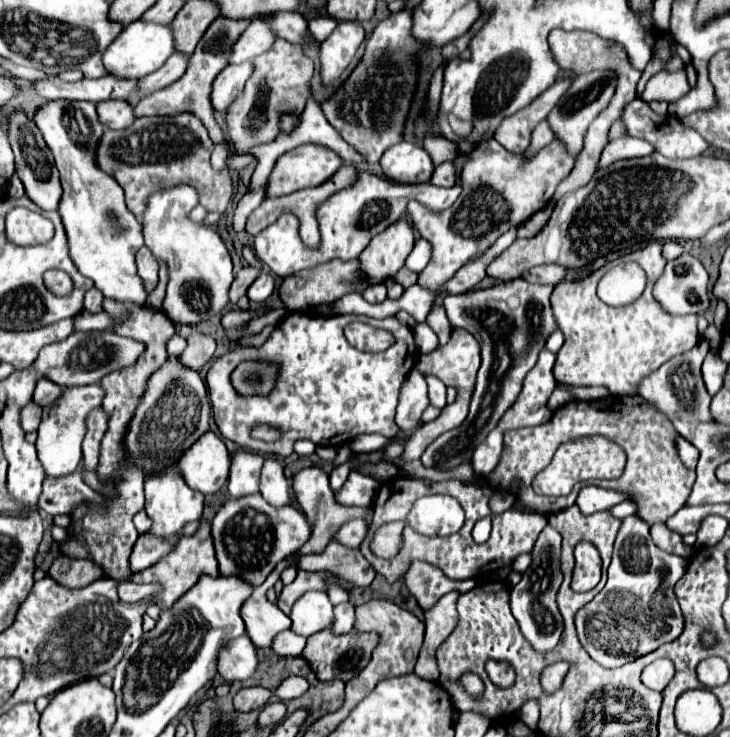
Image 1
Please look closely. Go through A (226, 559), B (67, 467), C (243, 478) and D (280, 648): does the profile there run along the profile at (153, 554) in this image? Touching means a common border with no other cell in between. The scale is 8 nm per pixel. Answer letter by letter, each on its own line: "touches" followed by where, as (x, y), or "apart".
A: apart
B: apart
C: apart
D: apart

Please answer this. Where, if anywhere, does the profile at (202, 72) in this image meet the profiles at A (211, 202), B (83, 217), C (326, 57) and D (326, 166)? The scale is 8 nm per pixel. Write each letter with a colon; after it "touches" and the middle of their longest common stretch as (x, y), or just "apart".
A: touches (183, 113)
B: apart
C: apart
D: apart

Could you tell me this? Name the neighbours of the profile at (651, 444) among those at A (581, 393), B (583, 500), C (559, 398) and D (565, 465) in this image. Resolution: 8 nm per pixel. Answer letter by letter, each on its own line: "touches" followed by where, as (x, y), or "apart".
A: touches (592, 399)
B: touches (607, 489)
C: touches (563, 405)
D: touches (584, 480)

